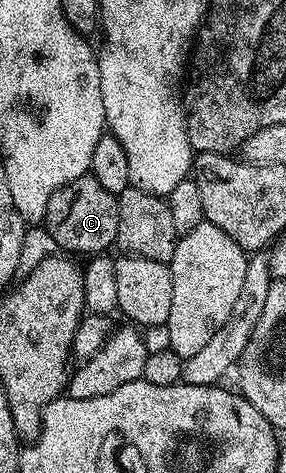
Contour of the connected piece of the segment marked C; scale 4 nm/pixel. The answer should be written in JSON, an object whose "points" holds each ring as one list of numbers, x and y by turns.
{"points":[[88,172,69,180,52,192,43,213,42,225,51,234,52,243,56,247,64,246,67,249,64,251,83,254,82,256,101,254,110,251,110,246,116,245,118,203,118,197,105,192,101,183]]}

